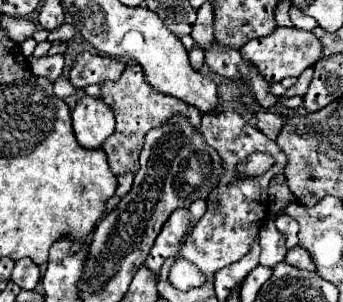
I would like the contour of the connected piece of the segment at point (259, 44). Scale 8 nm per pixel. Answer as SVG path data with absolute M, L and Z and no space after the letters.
M277 27L271 35L251 39L241 49L241 57L251 63L265 77L265 81L275 83L285 77L299 77L307 67L311 67L321 57L321 43L311 31L299 31L295 27Z

